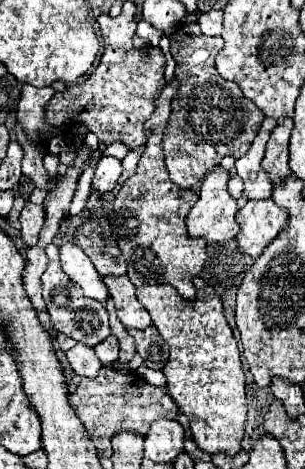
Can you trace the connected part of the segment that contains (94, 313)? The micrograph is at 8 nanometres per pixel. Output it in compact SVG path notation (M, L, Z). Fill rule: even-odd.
M50 243L46 247L46 255L48 255L48 267L42 273L42 297L46 301L46 309L50 313L52 325L56 327L58 333L72 337L78 343L84 343L88 347L98 345L100 341L104 341L110 335L108 313L106 313L104 305L84 297L84 293L80 293L80 289L76 289L76 285L72 285L72 281L68 281L68 275L60 269L60 249L54 243Z

